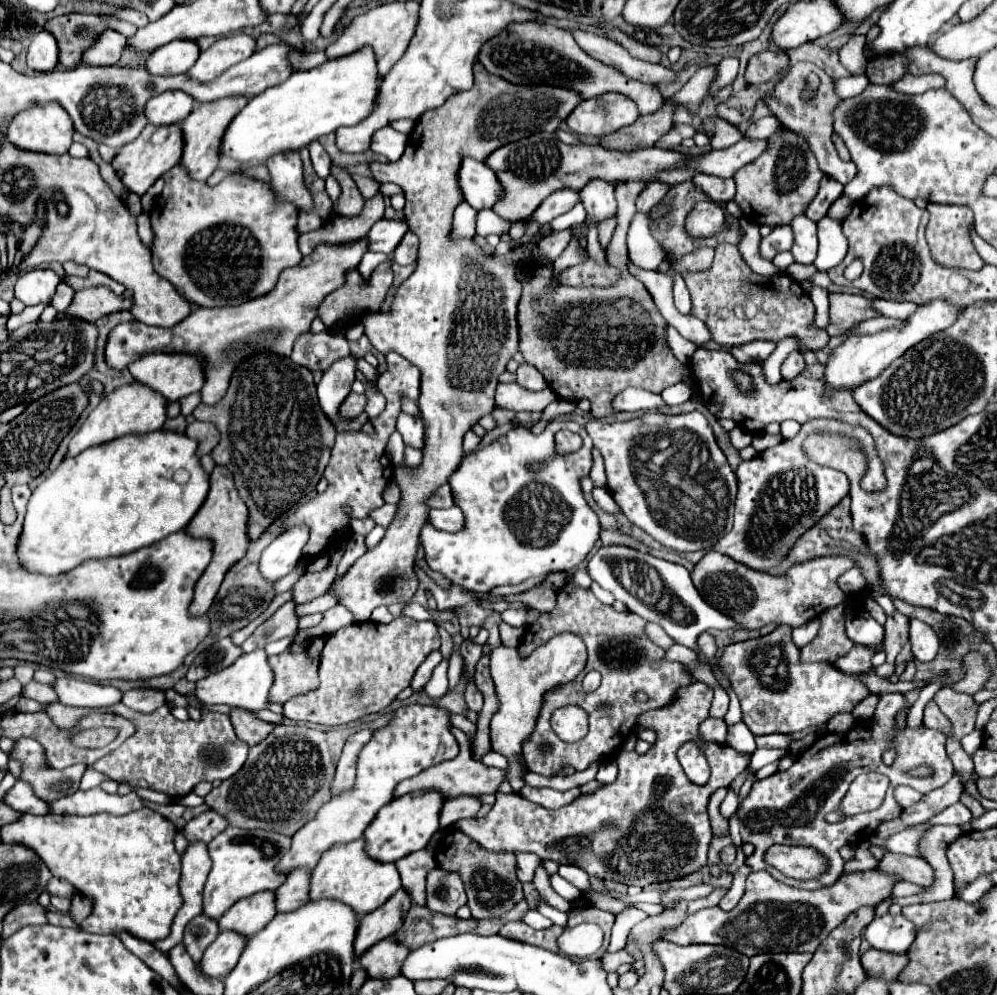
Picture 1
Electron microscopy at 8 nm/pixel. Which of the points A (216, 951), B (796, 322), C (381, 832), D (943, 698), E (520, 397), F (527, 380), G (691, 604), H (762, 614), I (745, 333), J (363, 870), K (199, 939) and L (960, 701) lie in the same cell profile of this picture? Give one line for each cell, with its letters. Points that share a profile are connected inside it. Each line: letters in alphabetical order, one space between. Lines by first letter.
A
B I
C
D L
E
F
G
H
J
K

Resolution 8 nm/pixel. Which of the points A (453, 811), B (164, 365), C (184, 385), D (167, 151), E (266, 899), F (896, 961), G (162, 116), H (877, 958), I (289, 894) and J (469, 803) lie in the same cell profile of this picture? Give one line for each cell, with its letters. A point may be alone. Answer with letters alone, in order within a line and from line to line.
A J
B C
D
E
F H
G
I

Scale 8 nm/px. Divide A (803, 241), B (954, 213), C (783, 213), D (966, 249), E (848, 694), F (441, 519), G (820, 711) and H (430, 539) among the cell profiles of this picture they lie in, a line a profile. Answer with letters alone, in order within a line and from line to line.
A
B D
C
E G
F
H

